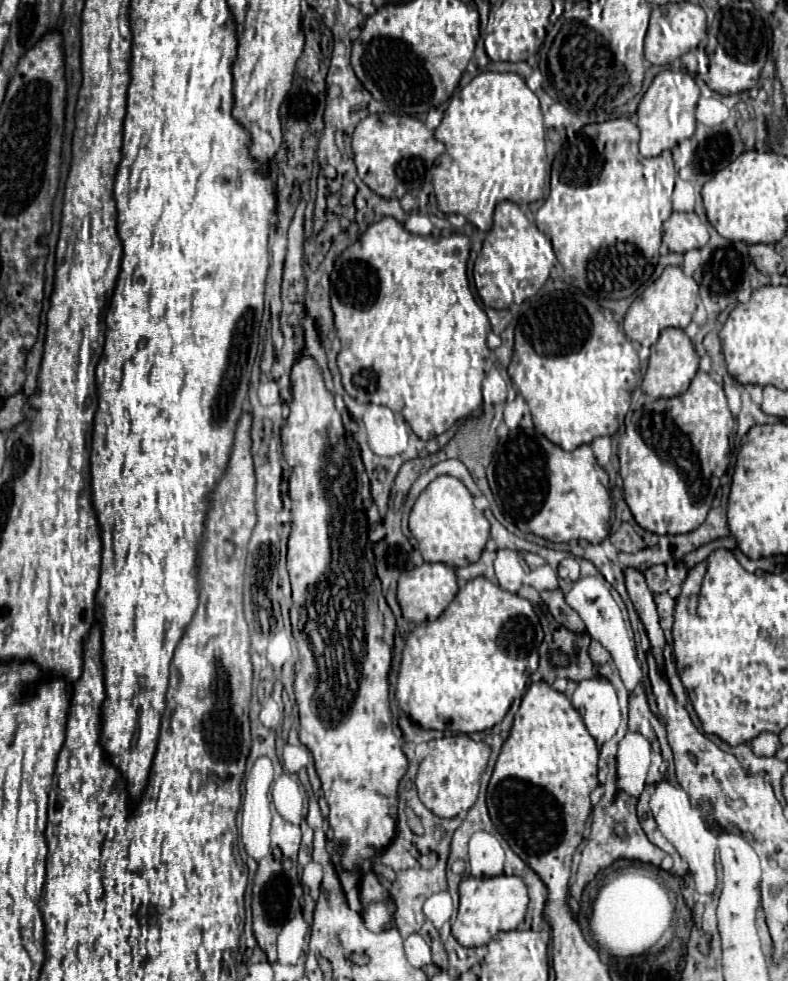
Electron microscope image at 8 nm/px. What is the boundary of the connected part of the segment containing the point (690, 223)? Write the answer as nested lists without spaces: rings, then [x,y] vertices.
[[[673,211],[663,223],[663,243],[667,243],[669,251],[687,253],[691,249],[701,249],[707,241],[709,231],[695,213]]]

